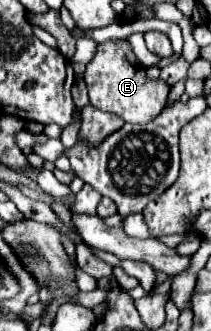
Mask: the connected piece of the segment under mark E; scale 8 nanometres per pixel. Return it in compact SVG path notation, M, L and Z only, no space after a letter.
M108 40L98 44L98 56L88 62L84 82L88 86L92 106L120 114L132 124L146 124L154 120L164 110L170 92L170 86L164 80L152 80L146 76L146 66L136 60L128 40Z

